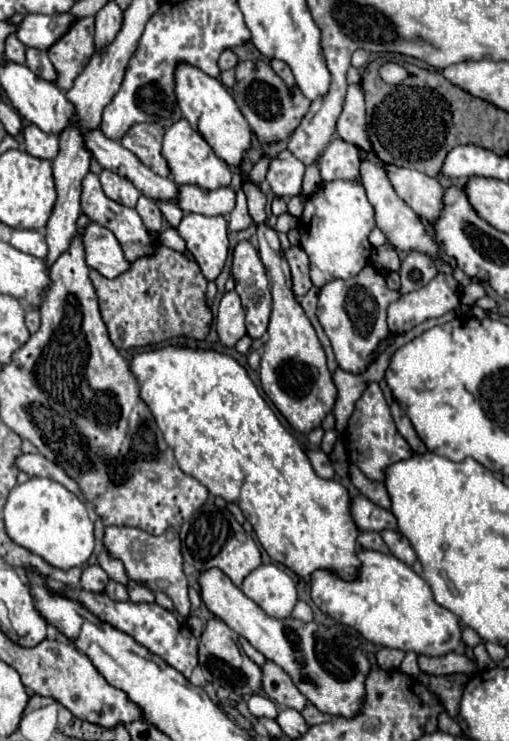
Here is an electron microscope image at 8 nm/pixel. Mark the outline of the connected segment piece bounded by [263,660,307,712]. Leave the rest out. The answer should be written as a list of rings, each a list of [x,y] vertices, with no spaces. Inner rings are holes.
[[[269,660],[263,666],[263,690],[273,702],[283,704],[285,708],[293,708],[301,712],[307,704],[307,698],[297,690],[291,676]]]

